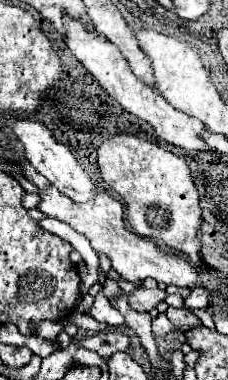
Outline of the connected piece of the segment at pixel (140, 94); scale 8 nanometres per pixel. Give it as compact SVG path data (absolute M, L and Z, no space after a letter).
M65 20L65 28L67 28L67 40L65 40L67 48L99 80L99 84L105 88L105 92L111 98L115 98L127 112L149 122L161 140L165 140L177 148L199 150L199 152L211 150L211 146L207 146L207 142L201 138L201 134L205 132L205 126L201 124L201 120L183 116L183 112L173 110L173 106L159 92L141 84L141 80L137 80L137 76L133 76L129 62L123 58L123 54L117 48L113 48L113 44L109 44L97 32L85 32L85 28L81 28L81 24L77 24L77 20Z

